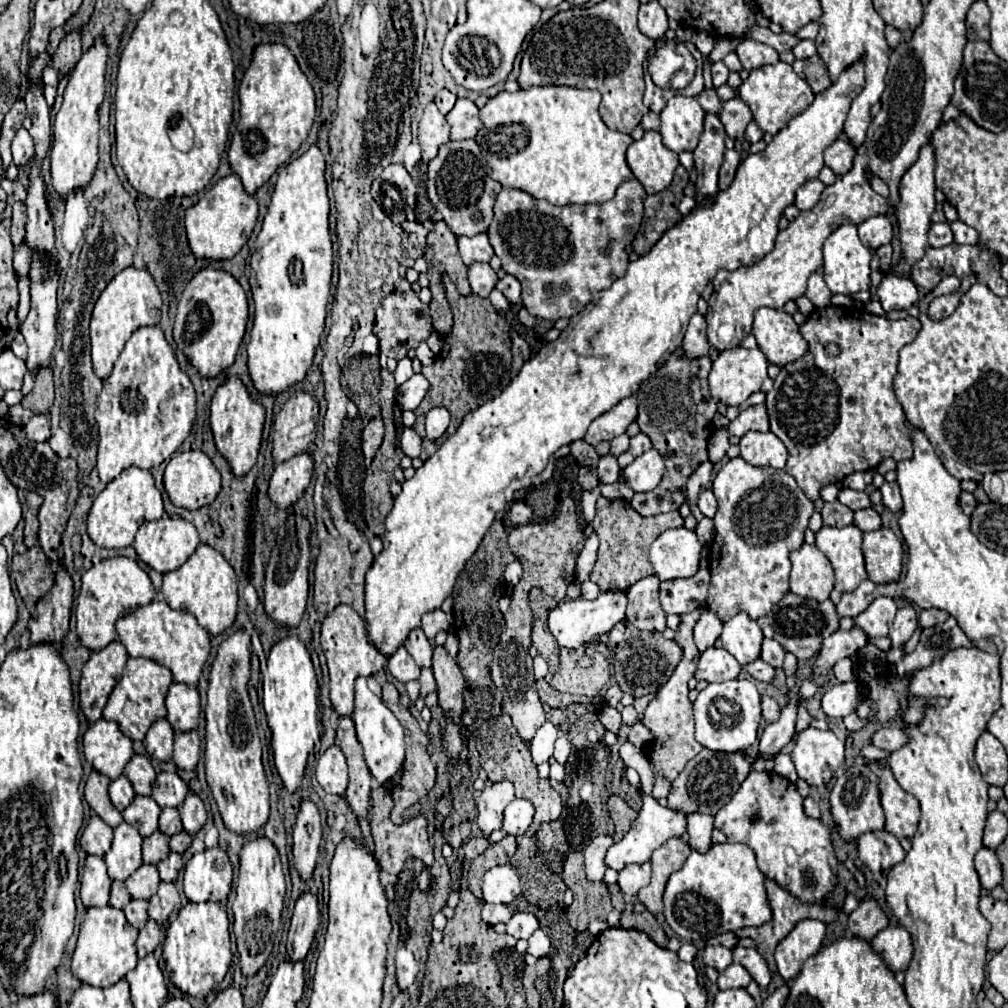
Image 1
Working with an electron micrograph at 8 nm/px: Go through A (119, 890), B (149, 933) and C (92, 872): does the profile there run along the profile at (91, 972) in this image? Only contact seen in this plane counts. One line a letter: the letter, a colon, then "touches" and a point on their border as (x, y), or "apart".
A: touches (115, 907)
B: touches (135, 944)
C: touches (97, 906)

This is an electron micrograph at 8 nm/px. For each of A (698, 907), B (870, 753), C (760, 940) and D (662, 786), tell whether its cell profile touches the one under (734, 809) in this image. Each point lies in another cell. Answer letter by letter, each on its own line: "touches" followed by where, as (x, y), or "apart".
A: touches (752, 851)
B: apart
C: touches (792, 893)
D: apart

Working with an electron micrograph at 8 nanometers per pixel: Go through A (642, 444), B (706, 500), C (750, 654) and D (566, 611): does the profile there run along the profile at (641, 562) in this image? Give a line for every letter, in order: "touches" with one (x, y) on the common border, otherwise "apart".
A: apart
B: apart
C: apart
D: touches (613, 589)

